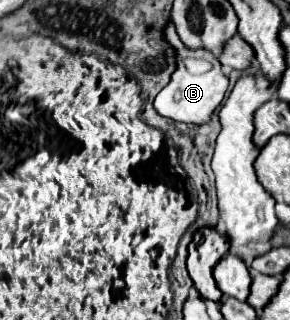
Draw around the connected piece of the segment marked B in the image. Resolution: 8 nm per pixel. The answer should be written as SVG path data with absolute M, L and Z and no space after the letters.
M168 24L164 34L166 34L166 40L178 50L178 68L172 74L170 84L156 96L154 108L160 116L166 116L170 120L194 124L194 126L206 126L210 124L212 114L216 114L224 102L228 78L222 74L220 62L216 60L214 54L206 50L186 50L172 24Z

